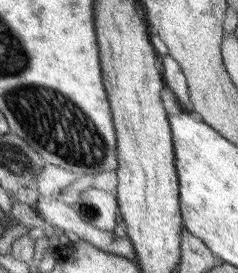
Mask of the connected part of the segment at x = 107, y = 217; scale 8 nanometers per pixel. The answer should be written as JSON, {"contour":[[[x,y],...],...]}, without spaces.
{"contour":[[[90,187],[80,195],[78,201],[73,201],[72,208],[85,223],[108,232],[115,229],[115,215],[120,207],[117,207],[115,196]]]}

